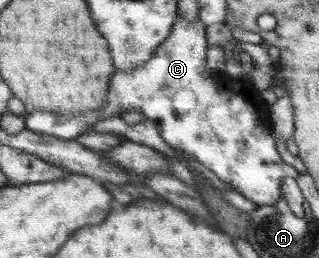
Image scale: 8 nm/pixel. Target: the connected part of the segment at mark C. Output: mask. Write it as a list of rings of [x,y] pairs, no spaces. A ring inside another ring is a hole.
[[[181,16],[175,19],[171,34],[160,44],[155,55],[134,70],[121,70],[111,76],[110,91],[107,102],[99,110],[85,114],[56,114],[47,110],[39,110],[24,115],[25,128],[42,134],[52,134],[64,139],[75,139],[86,132],[96,123],[120,115],[123,111],[140,110],[148,120],[154,121],[164,142],[177,151],[194,158],[209,168],[222,182],[226,182],[257,205],[270,206],[280,199],[280,182],[282,178],[296,178],[300,173],[294,167],[284,163],[276,150],[275,140],[271,135],[272,128],[269,120],[270,105],[261,98],[261,92],[248,79],[232,79],[229,74],[216,74],[220,80],[220,88],[216,82],[208,80],[204,74],[206,62],[206,32],[202,20],[184,20]]]

